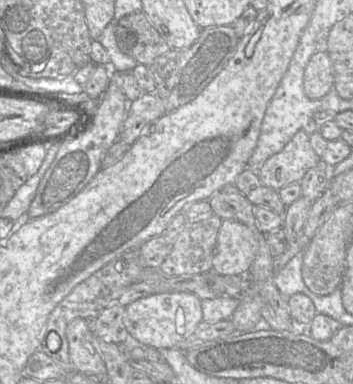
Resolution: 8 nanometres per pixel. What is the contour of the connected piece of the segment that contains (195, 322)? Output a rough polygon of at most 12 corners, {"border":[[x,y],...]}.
{"border":[[163,292],[125,307],[130,336],[177,348],[203,321],[201,299]]}

